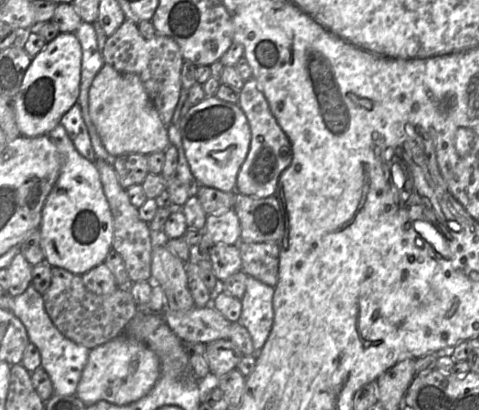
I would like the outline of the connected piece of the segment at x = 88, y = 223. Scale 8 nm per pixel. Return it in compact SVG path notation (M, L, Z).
M60 123L46 135L60 154L61 170L42 208L39 230L44 261L52 267L83 275L102 264L111 249L113 217L95 164L77 151Z

